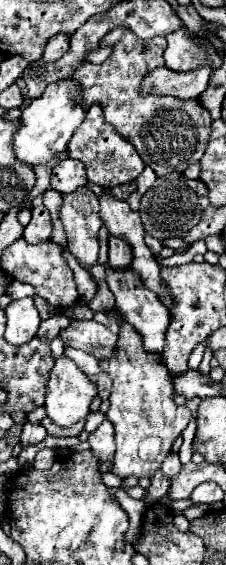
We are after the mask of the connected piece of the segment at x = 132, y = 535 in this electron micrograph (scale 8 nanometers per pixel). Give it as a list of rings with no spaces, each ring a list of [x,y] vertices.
[[[109,488],[110,494],[114,495],[119,504],[125,510],[129,517],[129,529],[126,532],[125,538],[129,543],[133,543],[139,531],[138,527],[141,525],[146,506],[143,500],[136,500],[131,498],[124,490],[120,488]]]

